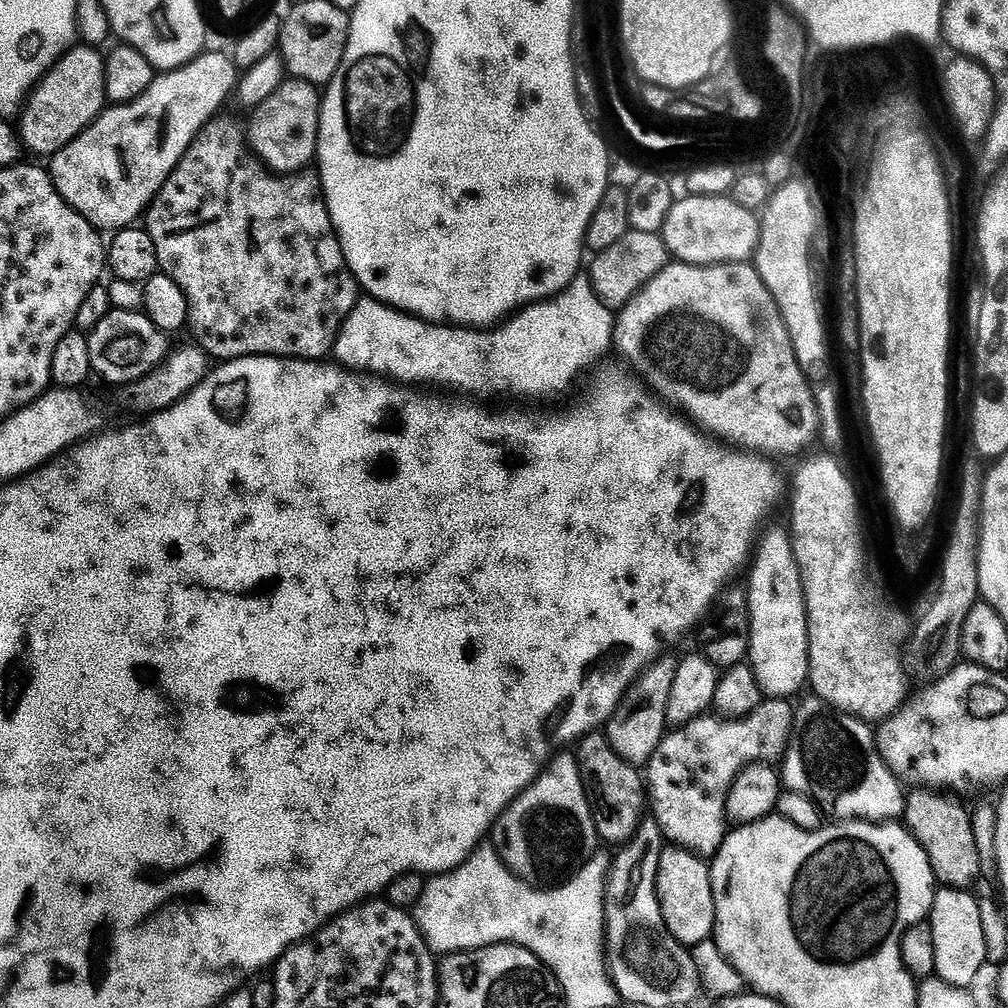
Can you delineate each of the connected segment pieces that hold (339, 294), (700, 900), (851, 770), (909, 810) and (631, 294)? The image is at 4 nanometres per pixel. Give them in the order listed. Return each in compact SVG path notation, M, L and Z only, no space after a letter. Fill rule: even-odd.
M202 138L196 139L146 212L146 230L154 238L160 272L174 278L188 299L188 328L196 339L193 341L216 362L251 356L323 361L323 356L335 349L340 327L361 299L362 289L342 254L319 175L274 175L258 170L258 166L248 172L238 170L238 186L204 184L206 198L218 198L218 214L212 212L208 216L222 218L222 224L156 224L156 220L164 220L170 208L174 208L174 216L184 216L200 202L200 178L204 172L196 170L196 166L206 162L204 150Z
M679 846L665 847L658 862L656 893L668 932L680 944L693 946L713 935L716 927L716 903L712 893L712 874L709 865L695 852Z
M811 699L798 708L799 719L792 725L792 736L782 757L782 784L789 792L808 796L825 817L835 818L836 804L856 796L872 780L872 756L868 756L864 740L852 732L852 724L859 722L857 716Z
M920 786L915 790L909 791L904 802L903 823L906 825L913 838L915 838L922 850L928 855L928 861L932 867L932 873L936 876L937 881L946 888L959 888L961 890L971 889L972 883L980 876L982 865L979 860L977 843L974 840L974 830L972 829L972 812L967 808L964 809L958 801L947 791L931 792L931 787Z
M630 230L626 238L610 246L610 250L598 252L590 273L592 289L607 308L613 310L625 308L662 269L668 267L669 263L670 255L661 233Z

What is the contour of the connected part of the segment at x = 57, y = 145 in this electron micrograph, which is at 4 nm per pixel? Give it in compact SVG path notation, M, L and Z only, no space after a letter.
M73 46L33 87L22 108L24 117L18 123L18 135L27 151L29 148L36 156L51 158L74 142L100 117L108 99L105 57L100 54L95 48Z

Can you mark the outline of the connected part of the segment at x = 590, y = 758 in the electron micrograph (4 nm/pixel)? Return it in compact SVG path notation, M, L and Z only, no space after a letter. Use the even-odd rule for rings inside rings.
M595 730L581 736L574 755L580 766L580 777L592 807L596 835L608 844L628 844L646 816L646 780L635 767L626 763L612 749L607 735Z

